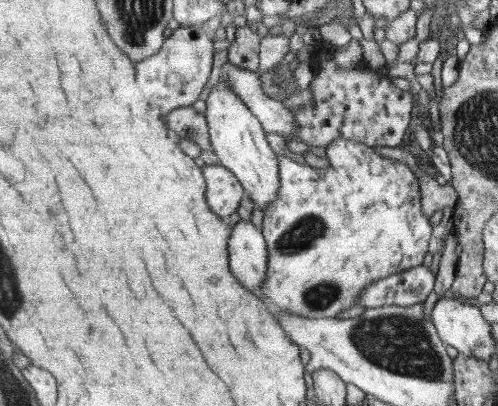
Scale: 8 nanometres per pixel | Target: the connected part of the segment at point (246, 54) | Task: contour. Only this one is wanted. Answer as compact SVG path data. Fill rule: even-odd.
M247 25L237 27L235 40L228 50L228 60L237 67L258 72L261 67L262 38Z

